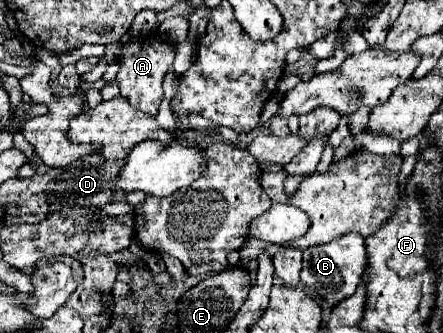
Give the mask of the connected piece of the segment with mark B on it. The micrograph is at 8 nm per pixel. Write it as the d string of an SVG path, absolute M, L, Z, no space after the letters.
M345 233L345 237L337 237L331 243L315 245L303 251L301 281L315 299L325 301L329 305L337 305L339 301L355 293L357 285L363 279L365 265L367 265L367 255L365 255L363 237L359 233Z

